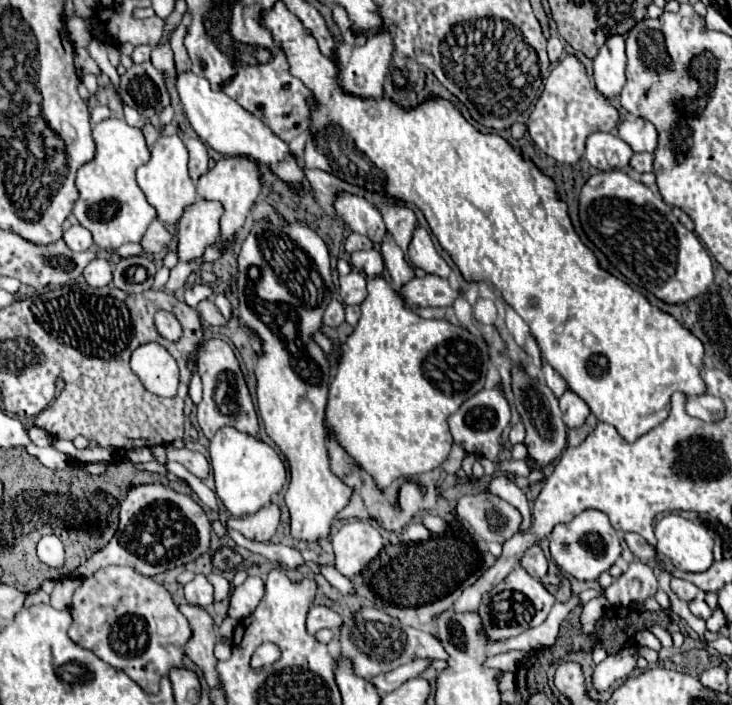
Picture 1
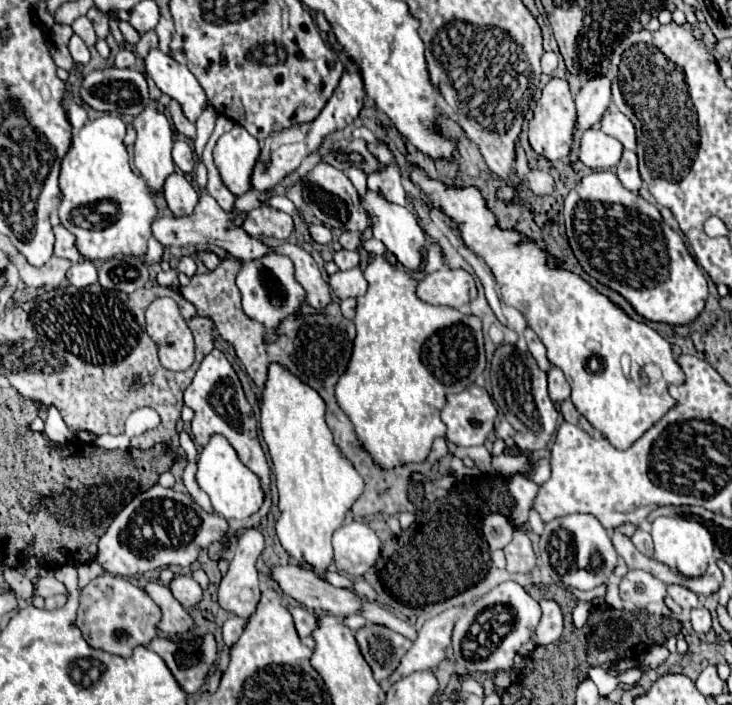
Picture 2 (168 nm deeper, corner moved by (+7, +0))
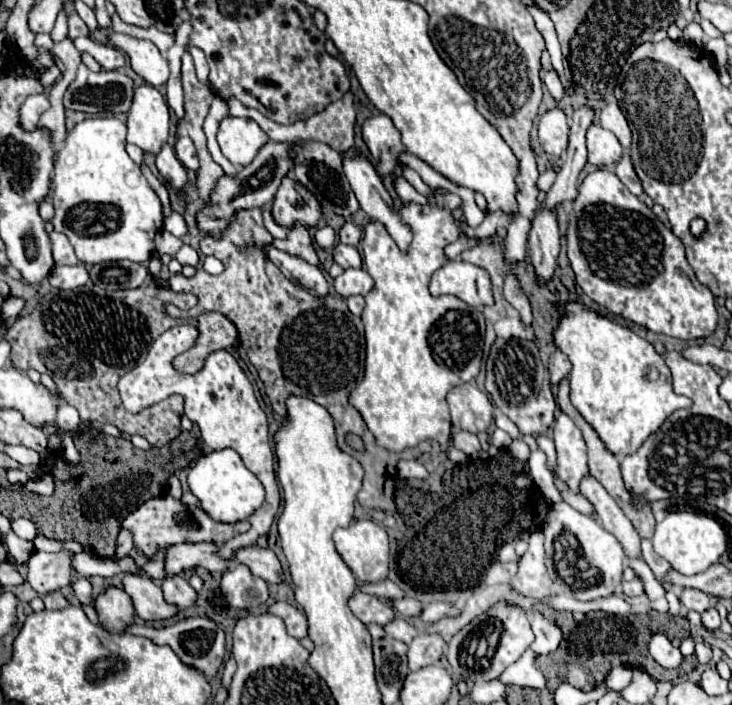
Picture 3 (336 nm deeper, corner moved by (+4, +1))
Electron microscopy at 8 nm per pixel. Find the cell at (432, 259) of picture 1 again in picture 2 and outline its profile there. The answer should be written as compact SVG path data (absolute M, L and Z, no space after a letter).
M368 190L368 194L362 198L362 204L366 208L366 214L368 218L372 220L372 230L374 230L374 238L384 242L386 248L390 252L396 254L398 262L410 270L418 270L422 264L424 264L424 256L422 256L422 250L424 250L424 242L426 242L426 236L424 232L420 230L418 226L418 220L416 216L404 208L404 206L396 206L396 204L388 204L384 198L376 196L374 192Z

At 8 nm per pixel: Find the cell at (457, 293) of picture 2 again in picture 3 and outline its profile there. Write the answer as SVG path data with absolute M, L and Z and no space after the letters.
M459 259L445 263L433 273L429 291L431 295L455 295L471 307L493 305L495 301L489 273Z

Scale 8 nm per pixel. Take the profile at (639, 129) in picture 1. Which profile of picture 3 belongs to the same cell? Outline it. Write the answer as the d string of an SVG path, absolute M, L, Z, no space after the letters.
M609 103L601 109L601 127L613 131L623 147L625 153L629 153L629 145L631 145L631 129L627 125L625 115L621 113L617 103Z

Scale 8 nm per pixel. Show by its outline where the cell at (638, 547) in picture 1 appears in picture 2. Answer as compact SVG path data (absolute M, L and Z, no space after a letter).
M636 528L636 532L632 534L632 544L646 556L652 556L652 536L648 532L644 532L642 528Z

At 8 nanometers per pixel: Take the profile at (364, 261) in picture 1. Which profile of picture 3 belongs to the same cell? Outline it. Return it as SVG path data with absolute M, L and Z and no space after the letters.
M335 245L333 247L333 261L337 265L341 265L343 269L349 269L349 267L361 267L361 255L357 251L357 247L351 247L351 245Z

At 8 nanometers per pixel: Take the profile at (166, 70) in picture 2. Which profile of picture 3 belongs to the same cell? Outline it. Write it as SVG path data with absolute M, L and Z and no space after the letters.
M111 31L107 35L107 45L125 53L131 59L131 69L137 75L141 75L147 83L151 83L155 87L167 83L169 65L151 41Z

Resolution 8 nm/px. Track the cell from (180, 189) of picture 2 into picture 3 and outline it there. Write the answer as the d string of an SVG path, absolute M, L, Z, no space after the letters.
M163 143L161 151L157 153L157 169L159 169L161 179L163 179L169 187L173 187L173 189L177 189L177 191L183 191L183 187L185 187L185 183L187 183L187 171L185 171L185 167L181 165L181 161L177 159L173 147L167 145L167 143Z

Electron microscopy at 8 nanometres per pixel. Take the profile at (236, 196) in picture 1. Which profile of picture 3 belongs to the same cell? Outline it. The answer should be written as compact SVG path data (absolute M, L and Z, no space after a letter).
M227 115L219 125L217 141L223 155L231 163L247 165L257 155L257 151L269 141L269 137L253 119Z

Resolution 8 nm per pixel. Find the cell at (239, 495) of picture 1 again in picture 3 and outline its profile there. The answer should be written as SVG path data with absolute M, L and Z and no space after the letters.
M233 449L211 451L203 455L189 469L187 477L191 493L199 499L199 507L219 523L237 523L247 519L253 511L257 511L265 499L265 489L261 481L243 465L241 457Z

